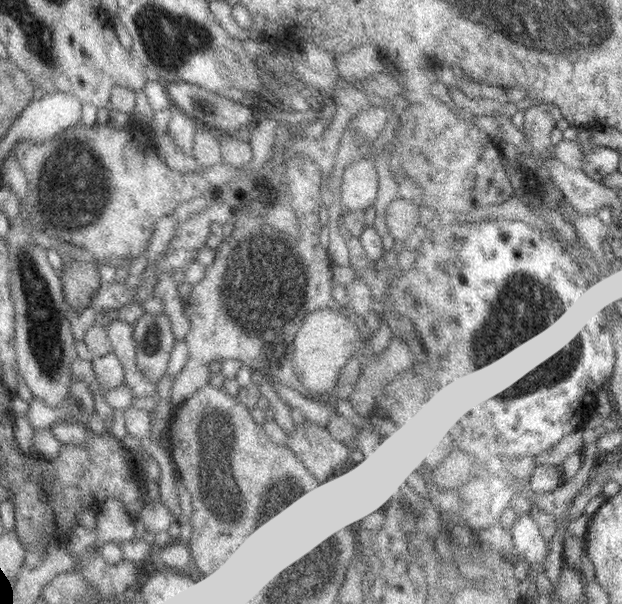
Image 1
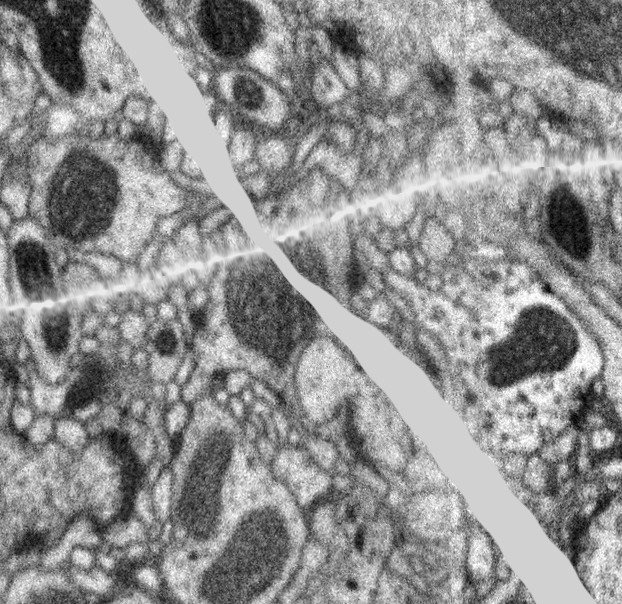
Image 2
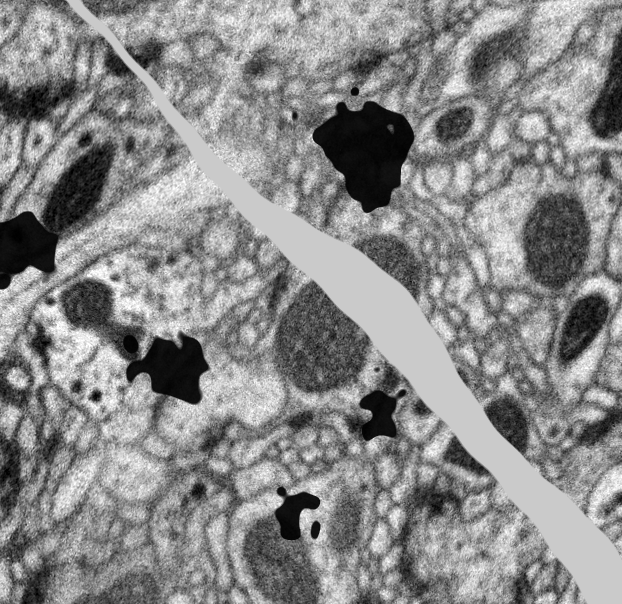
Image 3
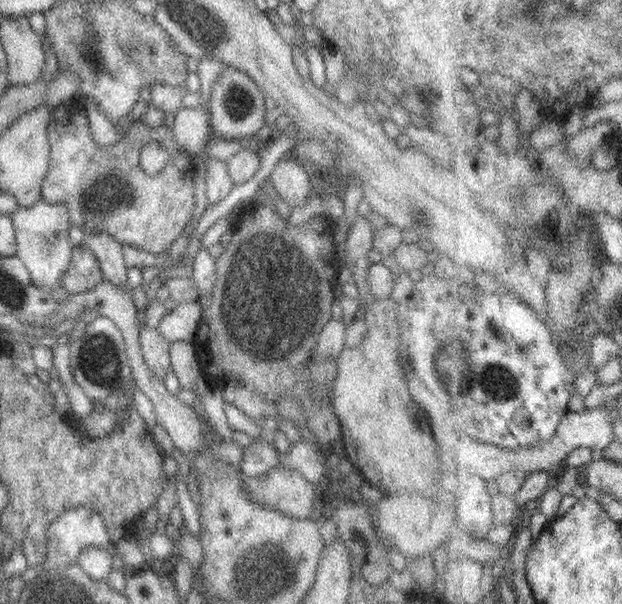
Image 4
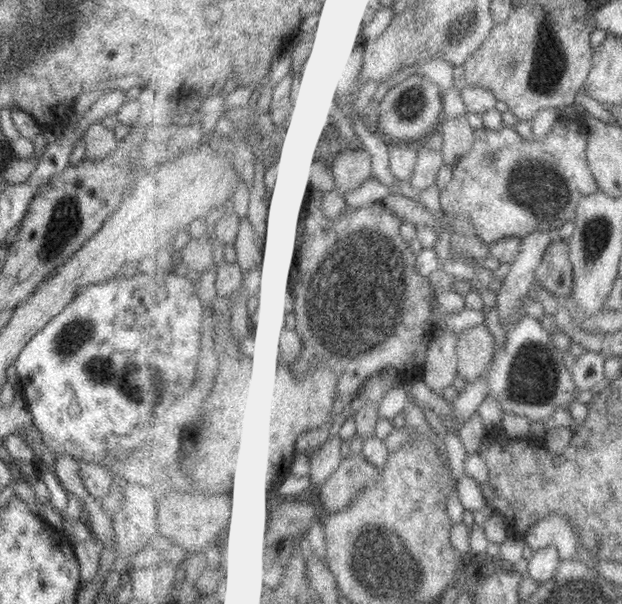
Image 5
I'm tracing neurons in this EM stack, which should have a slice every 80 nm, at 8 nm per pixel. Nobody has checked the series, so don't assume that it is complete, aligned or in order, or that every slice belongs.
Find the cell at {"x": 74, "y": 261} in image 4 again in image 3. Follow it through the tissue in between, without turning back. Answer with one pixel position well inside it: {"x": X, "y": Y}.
{"x": 536, "y": 331}

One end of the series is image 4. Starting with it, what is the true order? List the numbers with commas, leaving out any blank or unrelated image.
4, 5, 3, 2, 1

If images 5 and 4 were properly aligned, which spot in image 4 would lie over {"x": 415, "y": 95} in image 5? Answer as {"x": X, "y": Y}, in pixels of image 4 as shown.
{"x": 238, "y": 93}

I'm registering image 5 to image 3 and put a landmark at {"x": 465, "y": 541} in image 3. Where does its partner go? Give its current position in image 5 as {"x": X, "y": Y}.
{"x": 563, "y": 473}

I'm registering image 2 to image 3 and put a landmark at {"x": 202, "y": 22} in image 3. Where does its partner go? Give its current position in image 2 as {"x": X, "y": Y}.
{"x": 507, "y": 65}

